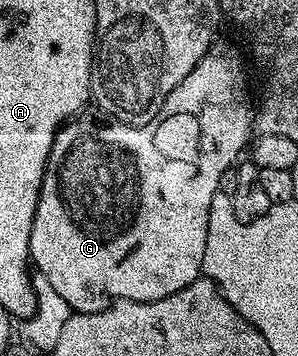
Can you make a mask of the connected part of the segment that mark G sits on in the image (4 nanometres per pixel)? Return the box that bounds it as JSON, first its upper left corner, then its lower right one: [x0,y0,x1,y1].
[30,41,253,313]

